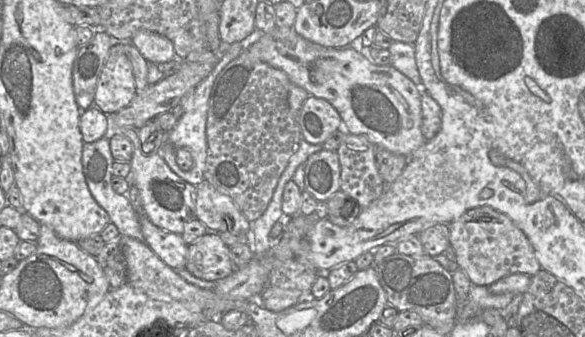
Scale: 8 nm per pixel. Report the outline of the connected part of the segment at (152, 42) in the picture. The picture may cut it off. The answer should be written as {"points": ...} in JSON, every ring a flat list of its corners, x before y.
{"points":[[141,30,130,42,149,63,164,64,177,58,172,41,158,33]]}

